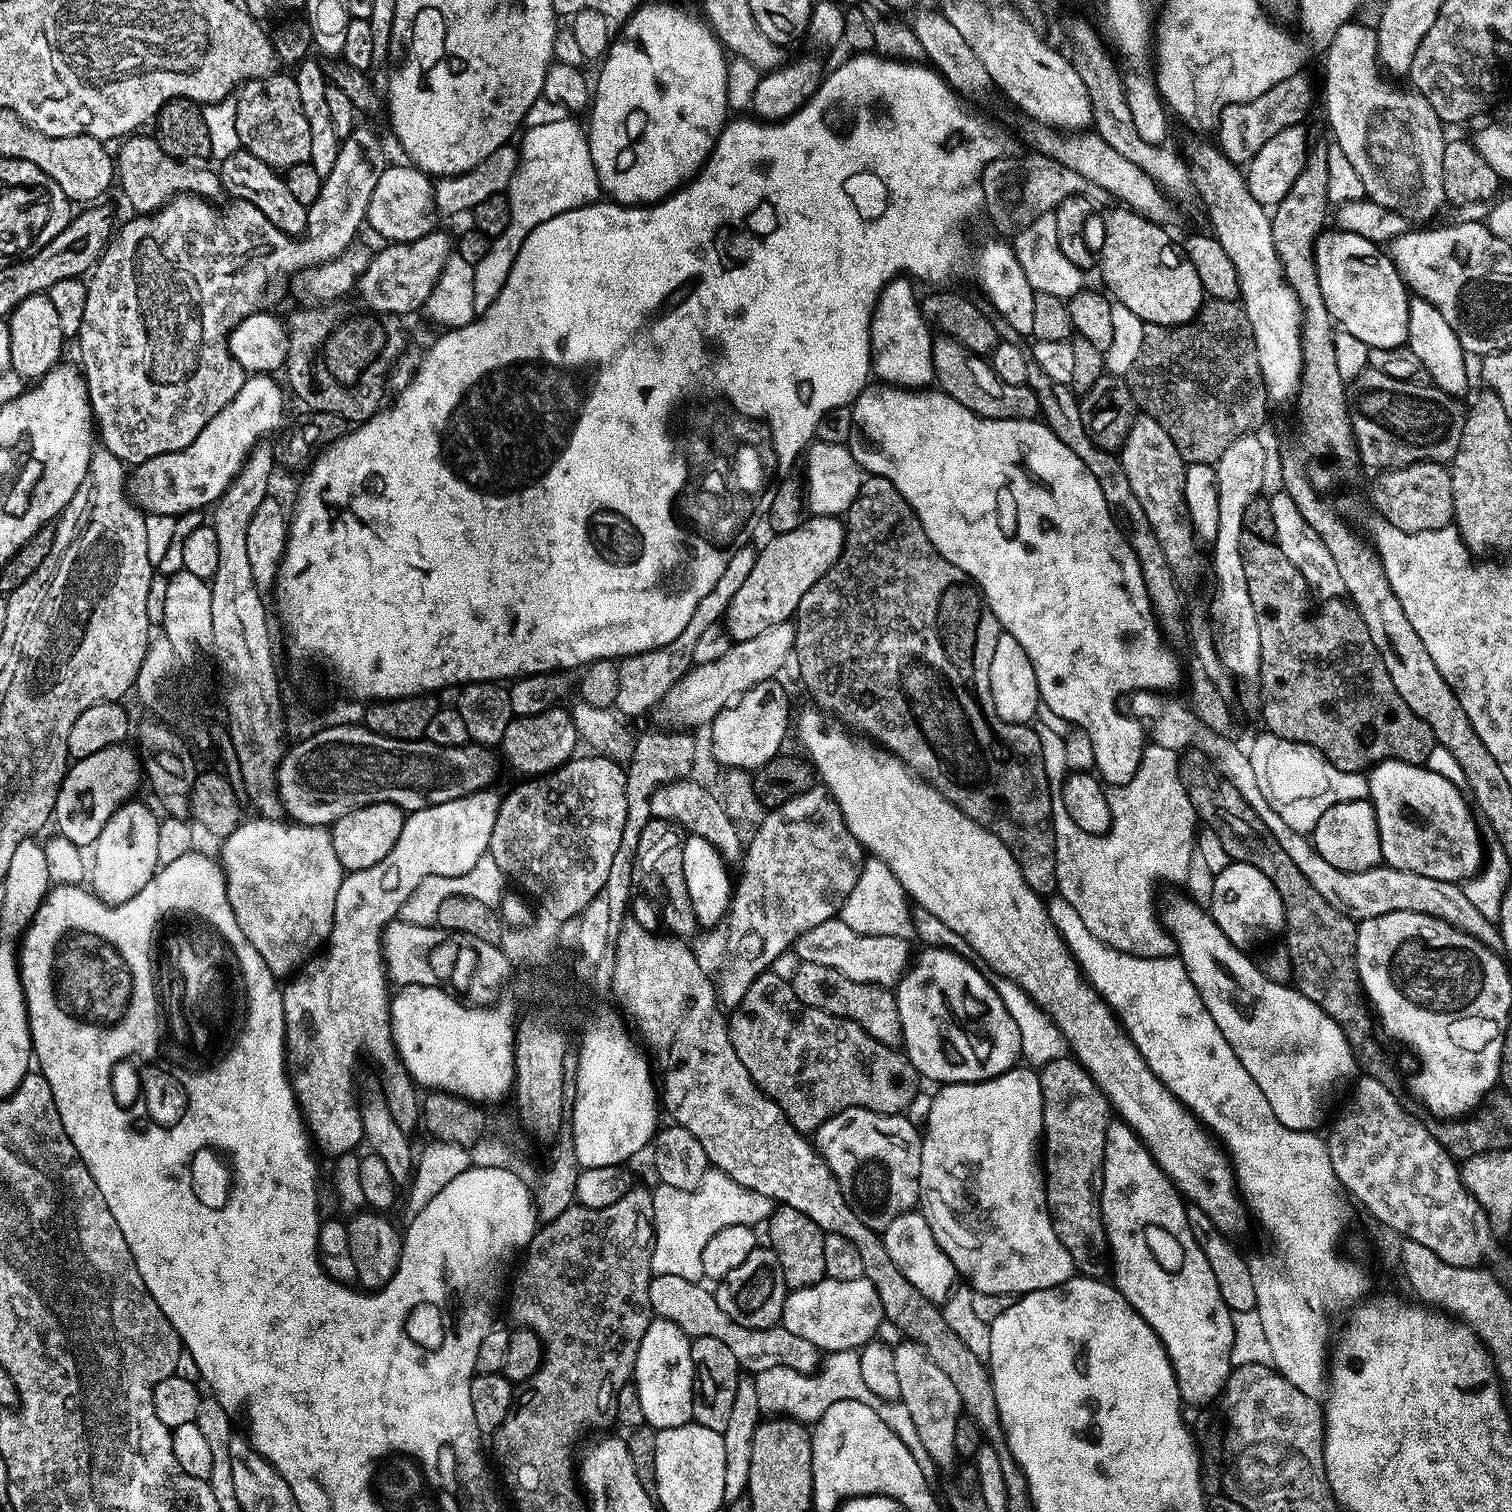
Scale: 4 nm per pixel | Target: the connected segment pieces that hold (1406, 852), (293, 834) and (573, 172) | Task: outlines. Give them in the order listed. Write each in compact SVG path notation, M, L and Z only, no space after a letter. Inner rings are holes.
M1383 760L1367 773L1367 778L1368 796L1376 812L1382 860L1385 865L1453 882L1464 882L1481 871L1484 848L1476 841L1476 824L1468 813L1469 801L1459 787L1425 766L1407 764L1401 760Z
M245 819L223 841L222 867L226 877L226 898L248 936L248 940L264 956L273 976L291 977L327 945L336 921L338 890L346 869L334 848L331 831L319 824L284 824L283 819Z
M544 120L533 128L525 127L519 137L516 173L506 193L509 202L509 225L500 236L493 239L486 258L474 266L474 306L477 313L484 313L498 298L522 242L534 230L558 214L566 214L575 208L595 204L601 199L600 179L590 158L588 133L572 120Z

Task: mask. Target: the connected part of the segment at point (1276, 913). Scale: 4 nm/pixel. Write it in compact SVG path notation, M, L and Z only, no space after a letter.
M1239 862L1225 863L1225 868L1215 873L1213 900L1210 911L1216 925L1221 930L1246 936L1246 934L1258 934L1258 930L1264 928L1264 933L1269 938L1275 937L1276 932L1283 933L1286 925L1284 923L1284 906L1282 898L1278 896L1278 890L1274 890L1274 882L1249 864Z

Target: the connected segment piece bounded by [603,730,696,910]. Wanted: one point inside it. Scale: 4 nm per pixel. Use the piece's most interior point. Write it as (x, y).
(660, 758)

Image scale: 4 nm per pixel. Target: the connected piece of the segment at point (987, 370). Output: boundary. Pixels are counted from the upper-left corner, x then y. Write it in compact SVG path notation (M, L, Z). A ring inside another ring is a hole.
M940 334L933 339L932 361L939 391L954 398L954 402L962 402L962 406L969 408L976 416L986 416L990 420L1034 420L1041 415L1040 402L1032 388L1027 384L1003 384L983 355L970 351L952 336Z

